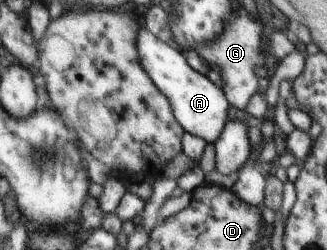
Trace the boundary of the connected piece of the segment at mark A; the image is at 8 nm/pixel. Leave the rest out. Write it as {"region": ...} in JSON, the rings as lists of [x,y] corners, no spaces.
{"region":[[[139,26],[138,49],[143,66],[157,86],[165,92],[172,104],[176,119],[185,131],[215,144],[220,139],[224,125],[229,119],[230,105],[222,88],[212,83],[206,75],[194,71],[188,65],[184,51],[176,51],[145,27]]]}

